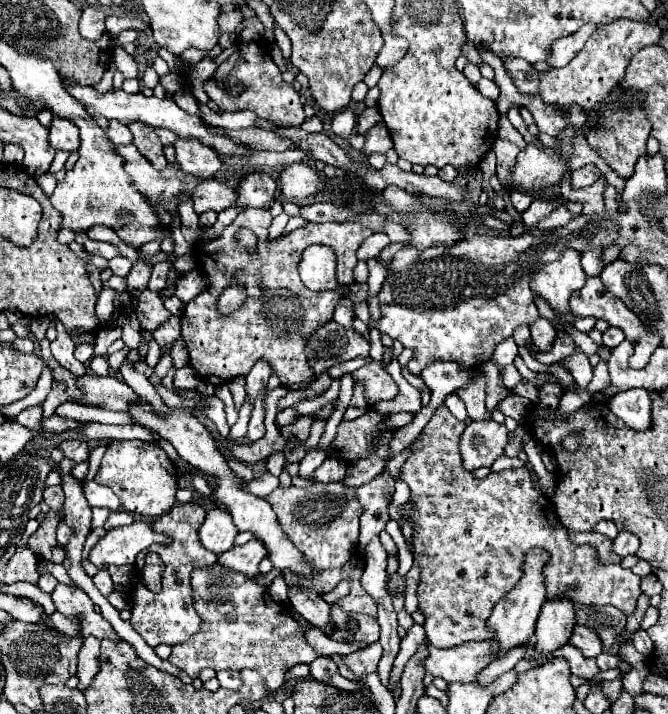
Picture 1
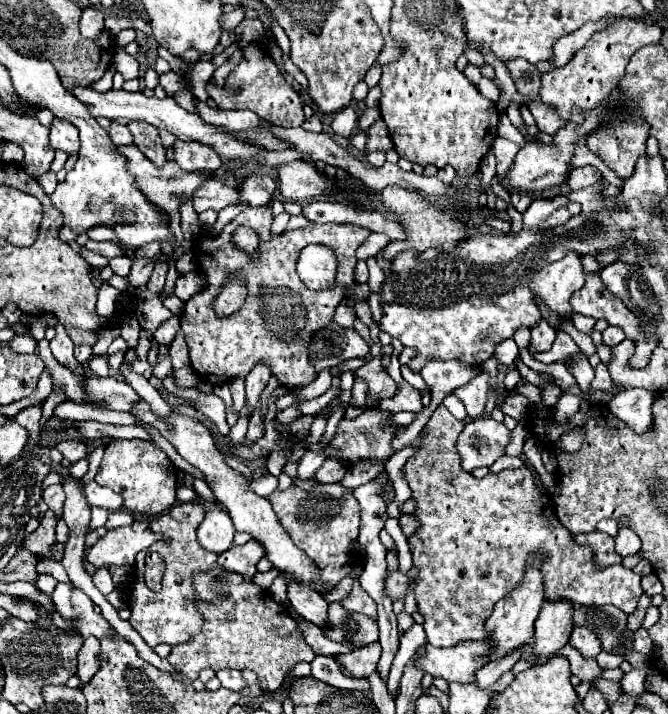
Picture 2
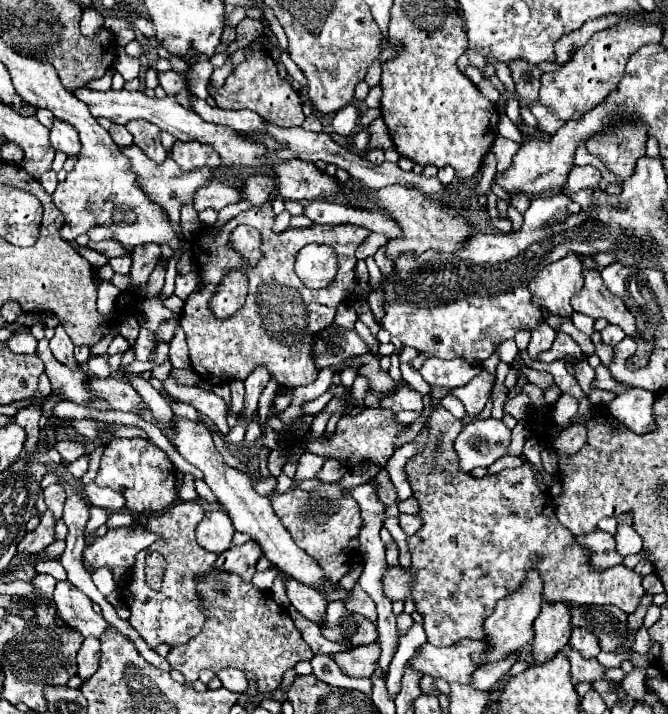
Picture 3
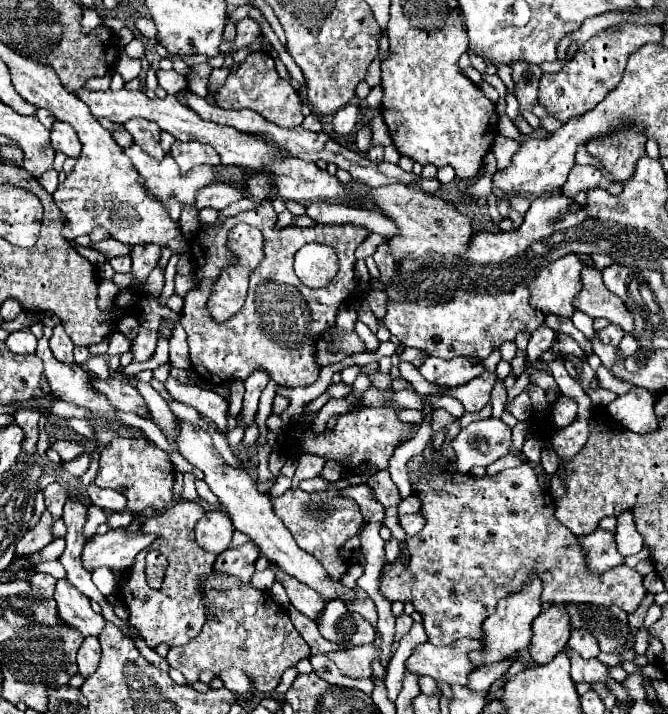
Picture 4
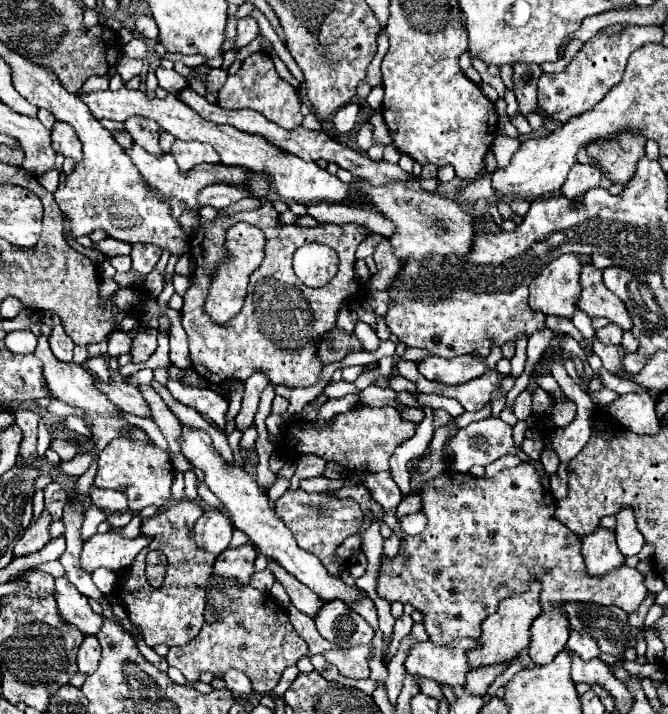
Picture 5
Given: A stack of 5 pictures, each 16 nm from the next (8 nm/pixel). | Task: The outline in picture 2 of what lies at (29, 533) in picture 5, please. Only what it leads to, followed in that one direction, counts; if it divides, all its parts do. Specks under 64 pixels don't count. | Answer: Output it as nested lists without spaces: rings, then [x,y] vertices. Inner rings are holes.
[[[48,510],[44,516],[42,516],[42,522],[40,526],[26,536],[24,540],[24,548],[32,554],[42,554],[42,552],[48,552],[48,548],[56,542],[56,536],[54,536],[54,526],[56,526],[56,518],[54,514]]]

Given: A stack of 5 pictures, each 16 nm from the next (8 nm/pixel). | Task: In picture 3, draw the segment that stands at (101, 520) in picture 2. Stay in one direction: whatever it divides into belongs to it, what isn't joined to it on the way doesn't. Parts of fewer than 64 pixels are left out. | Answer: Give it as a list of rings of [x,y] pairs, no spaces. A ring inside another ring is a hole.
[[[90,506],[90,518],[88,518],[88,524],[86,524],[86,536],[94,534],[96,528],[102,526],[106,520],[108,520],[108,512],[106,510],[96,508],[96,506]]]

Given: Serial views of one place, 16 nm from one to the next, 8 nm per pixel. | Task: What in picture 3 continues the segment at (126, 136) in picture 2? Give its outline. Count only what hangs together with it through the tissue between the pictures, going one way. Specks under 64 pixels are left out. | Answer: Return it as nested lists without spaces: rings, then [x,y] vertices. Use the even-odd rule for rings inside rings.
[[[116,124],[116,126],[112,126],[110,128],[110,136],[116,140],[116,144],[120,144],[120,146],[130,146],[132,144],[132,134],[124,128],[124,126],[120,126],[120,124]]]

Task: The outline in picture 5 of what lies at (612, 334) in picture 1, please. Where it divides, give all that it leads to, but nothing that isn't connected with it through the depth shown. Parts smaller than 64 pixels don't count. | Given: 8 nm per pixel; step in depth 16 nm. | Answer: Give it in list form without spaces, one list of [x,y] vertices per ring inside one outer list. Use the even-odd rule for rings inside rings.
[[[608,324],[600,330],[596,330],[596,338],[602,342],[602,344],[620,344],[622,340],[622,328],[618,328],[616,324]]]

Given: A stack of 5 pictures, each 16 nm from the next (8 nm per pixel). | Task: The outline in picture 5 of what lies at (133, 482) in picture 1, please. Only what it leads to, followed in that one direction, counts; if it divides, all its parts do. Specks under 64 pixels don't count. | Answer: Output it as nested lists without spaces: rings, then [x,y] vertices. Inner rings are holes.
[[[116,438],[98,456],[98,472],[94,484],[98,488],[112,488],[124,492],[128,496],[128,508],[132,512],[140,512],[150,504],[164,506],[170,498],[172,480],[174,468],[166,450],[148,448],[148,444],[138,444],[128,438]]]

